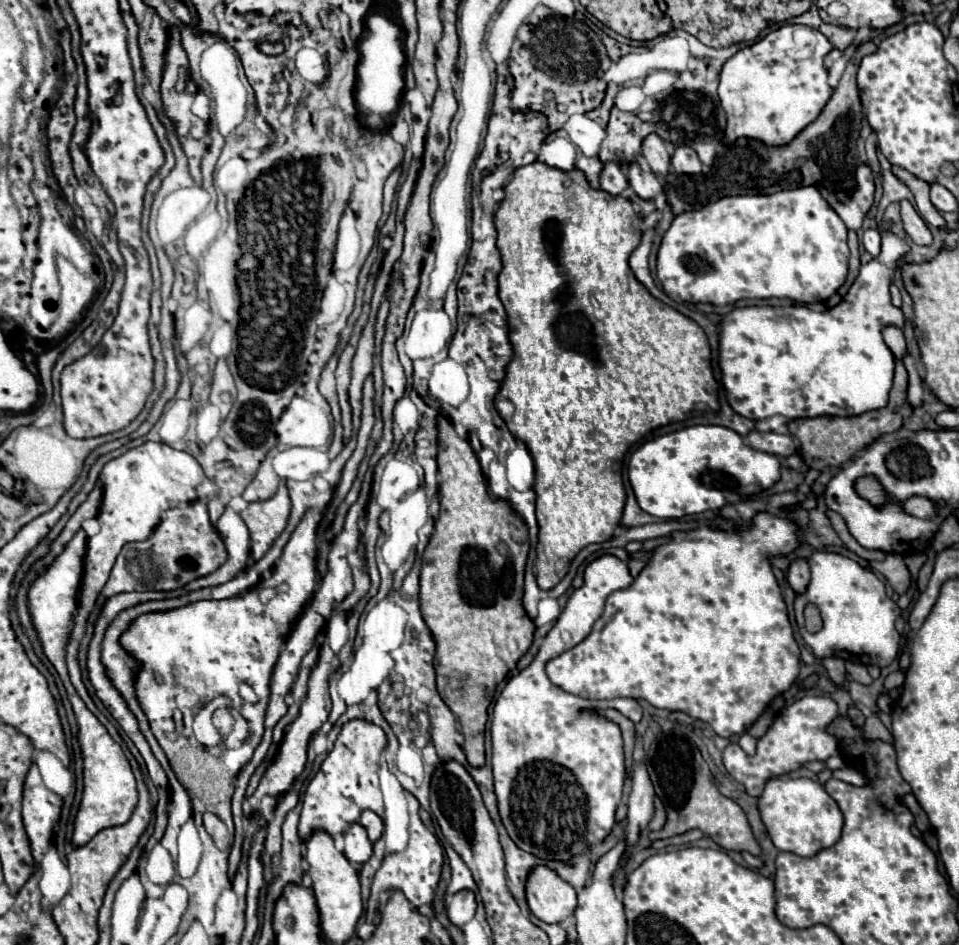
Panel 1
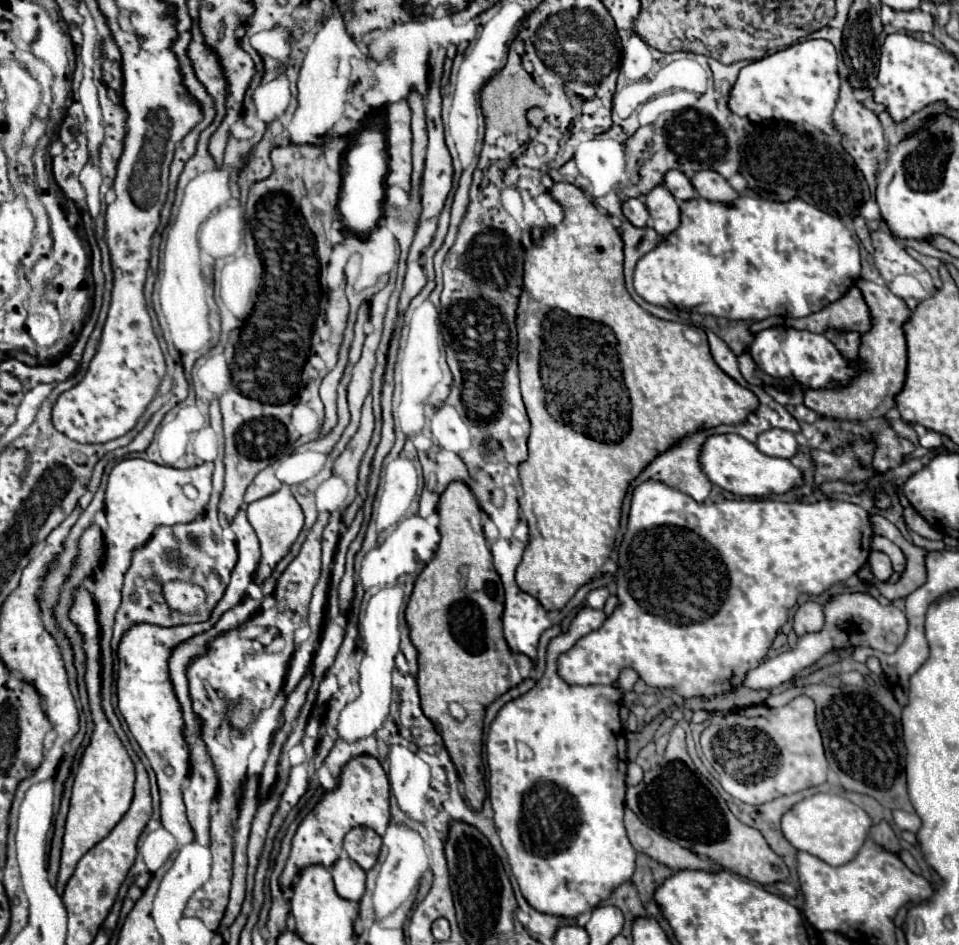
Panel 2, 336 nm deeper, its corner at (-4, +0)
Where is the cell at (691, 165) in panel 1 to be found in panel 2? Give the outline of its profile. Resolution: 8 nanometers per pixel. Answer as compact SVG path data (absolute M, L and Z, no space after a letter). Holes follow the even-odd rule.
M711 170L697 172L695 178L691 180L691 184L697 190L697 194L709 202L731 204L739 196L739 192L735 192L723 176L719 176L717 172L711 172Z

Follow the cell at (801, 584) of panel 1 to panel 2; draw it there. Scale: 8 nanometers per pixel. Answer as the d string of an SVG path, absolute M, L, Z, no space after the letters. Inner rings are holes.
M809 600L807 604L799 606L799 610L795 614L795 622L793 622L793 632L799 638L805 634L811 634L811 632L819 632L823 628L823 622L825 622L823 608Z

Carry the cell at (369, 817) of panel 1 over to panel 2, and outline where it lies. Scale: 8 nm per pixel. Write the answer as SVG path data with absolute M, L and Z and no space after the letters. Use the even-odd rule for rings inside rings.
M353 828L343 838L343 848L347 856L367 872L377 862L381 850L381 836L377 832L371 832L371 828Z

